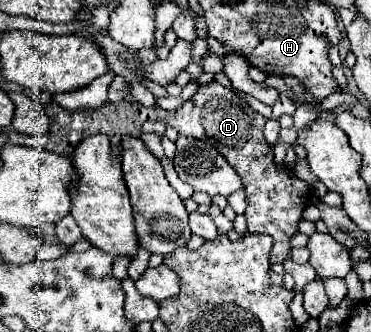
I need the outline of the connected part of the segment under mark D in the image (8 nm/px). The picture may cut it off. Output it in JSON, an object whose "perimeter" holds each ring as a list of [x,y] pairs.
{"perimeter":[[[220,83],[200,87],[194,99],[186,101],[174,113],[160,111],[158,117],[164,119],[166,125],[174,127],[180,135],[214,143],[214,147],[242,177],[248,203],[248,233],[270,235],[274,239],[270,263],[284,263],[290,257],[290,239],[298,233],[298,223],[302,221],[302,211],[308,205],[308,191],[312,191],[312,187],[306,181],[292,175],[288,169],[280,169],[274,163],[274,151],[262,135],[266,119],[258,111],[254,111],[244,99],[240,99],[232,89],[226,89]]]}

